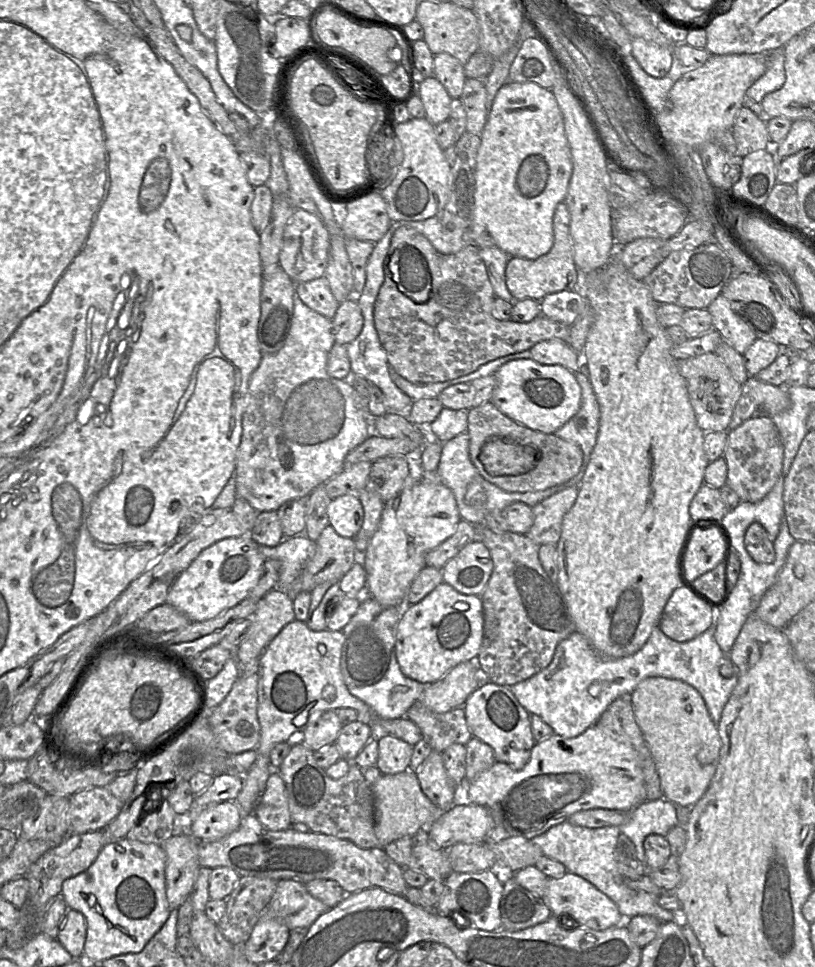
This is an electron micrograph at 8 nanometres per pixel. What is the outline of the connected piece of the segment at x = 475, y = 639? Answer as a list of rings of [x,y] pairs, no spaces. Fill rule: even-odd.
[[[442,582],[420,602],[404,607],[396,630],[396,659],[406,677],[422,684],[431,684],[440,680],[456,665],[476,661],[483,635],[480,596],[462,594]]]

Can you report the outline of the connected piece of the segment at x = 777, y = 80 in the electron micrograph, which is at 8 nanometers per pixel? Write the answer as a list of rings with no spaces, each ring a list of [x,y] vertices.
[[[778,48],[765,56],[766,72],[746,91],[746,96],[757,103],[761,103],[767,94],[781,89],[786,81],[784,49]]]

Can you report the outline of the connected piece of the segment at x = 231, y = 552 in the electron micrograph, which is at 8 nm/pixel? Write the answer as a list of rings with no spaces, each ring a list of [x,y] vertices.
[[[250,535],[224,538],[202,550],[171,585],[166,602],[184,613],[191,622],[205,621],[224,613],[245,599],[257,584],[264,560],[257,542]]]

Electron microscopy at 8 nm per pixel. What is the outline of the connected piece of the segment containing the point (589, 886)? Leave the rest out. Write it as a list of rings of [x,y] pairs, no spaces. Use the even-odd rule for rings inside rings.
[[[568,871],[560,878],[548,878],[542,899],[551,910],[552,915],[558,918],[564,915],[570,916],[578,923],[579,927],[602,931],[624,924],[624,917],[606,894],[586,879]]]

